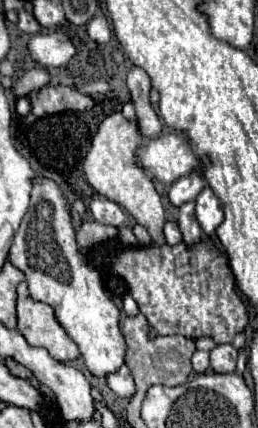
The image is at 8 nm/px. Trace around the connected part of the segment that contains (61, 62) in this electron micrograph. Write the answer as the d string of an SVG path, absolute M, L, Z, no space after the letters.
M46 32L30 38L28 52L38 66L62 68L76 54L76 48L64 32Z

